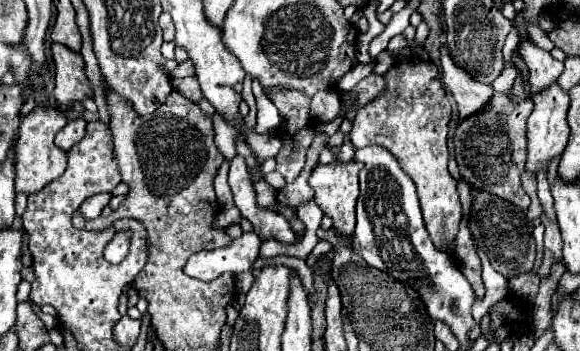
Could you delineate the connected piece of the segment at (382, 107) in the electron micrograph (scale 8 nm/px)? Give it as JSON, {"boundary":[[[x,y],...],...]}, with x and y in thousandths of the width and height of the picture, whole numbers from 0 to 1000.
{"boundary":[[[698,165],[678,182],[660,222],[664,256],[616,313],[605,405],[616,422],[653,410],[688,450],[695,484],[719,530],[729,627],[747,695],[753,707],[774,701],[791,655],[798,598],[791,575],[788,519],[771,484],[771,376],[778,342],[778,296],[764,256],[757,194],[747,177],[716,177],[712,165]]]}

